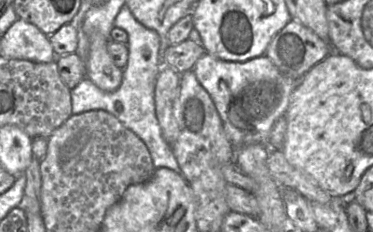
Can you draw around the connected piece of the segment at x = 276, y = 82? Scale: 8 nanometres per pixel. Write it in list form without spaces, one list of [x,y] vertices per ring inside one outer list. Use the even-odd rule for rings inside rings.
[[[205,52],[196,61],[192,71],[210,95],[224,132],[235,149],[254,143],[268,145],[268,135],[273,125],[286,113],[290,96],[301,80],[284,76],[266,55],[245,62],[233,62]]]

